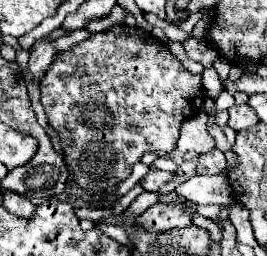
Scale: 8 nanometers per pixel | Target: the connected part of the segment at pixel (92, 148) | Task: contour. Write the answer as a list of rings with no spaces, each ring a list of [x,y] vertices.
[[[115,26],[97,32],[71,50],[57,54],[53,60],[51,70],[41,80],[41,102],[51,126],[61,136],[69,172],[75,182],[91,194],[105,192],[123,182],[145,152],[171,152],[179,140],[181,124],[199,114],[205,102],[203,76],[189,72],[169,52],[167,44],[139,28]]]

